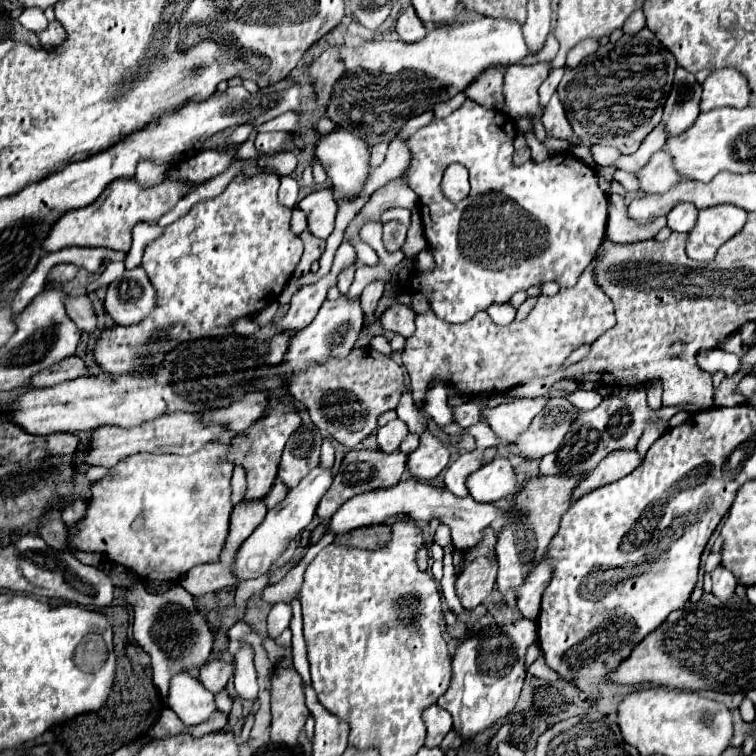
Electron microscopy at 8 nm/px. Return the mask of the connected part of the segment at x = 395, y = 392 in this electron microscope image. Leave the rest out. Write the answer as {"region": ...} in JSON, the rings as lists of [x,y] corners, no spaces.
{"region":[[[353,349],[347,359],[329,359],[327,363],[309,367],[289,385],[289,395],[307,407],[315,419],[315,427],[349,449],[355,449],[377,429],[377,417],[395,409],[403,391],[403,367],[383,353],[377,355],[375,349]]]}

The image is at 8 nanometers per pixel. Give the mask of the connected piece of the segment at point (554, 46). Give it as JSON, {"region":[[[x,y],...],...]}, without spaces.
{"region":[[[549,34],[543,49],[535,55],[527,56],[520,62],[520,64],[527,66],[538,62],[551,61],[555,58],[558,49],[558,41],[555,39],[555,36],[553,34]]]}

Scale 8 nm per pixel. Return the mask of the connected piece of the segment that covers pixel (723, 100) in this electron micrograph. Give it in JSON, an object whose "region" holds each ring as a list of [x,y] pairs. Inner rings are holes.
{"region":[[[717,69],[713,71],[703,83],[703,97],[701,97],[701,111],[711,111],[717,107],[747,107],[751,99],[751,89],[747,79],[735,69]]]}

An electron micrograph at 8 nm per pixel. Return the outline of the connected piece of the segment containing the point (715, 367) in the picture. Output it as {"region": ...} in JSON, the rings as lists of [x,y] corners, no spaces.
{"region":[[[709,349],[709,351],[699,351],[697,355],[697,365],[707,371],[707,373],[715,373],[715,371],[723,371],[725,375],[733,375],[741,369],[737,355],[733,353],[725,353],[721,349]]]}

